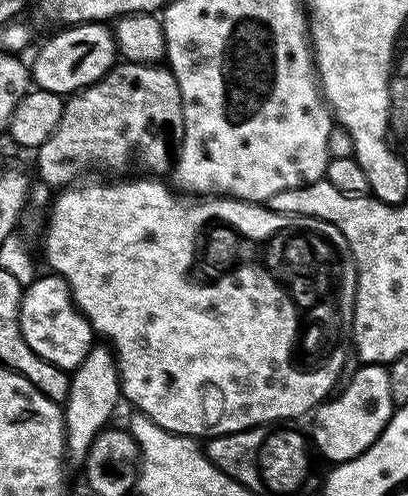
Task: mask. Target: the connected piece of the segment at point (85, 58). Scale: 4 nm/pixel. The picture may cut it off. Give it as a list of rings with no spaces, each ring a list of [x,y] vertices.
[[[86,21],[62,27],[59,33],[52,34],[39,47],[29,71],[37,88],[69,95],[100,80],[109,69],[114,68],[119,57],[118,45],[111,26],[106,23]]]

